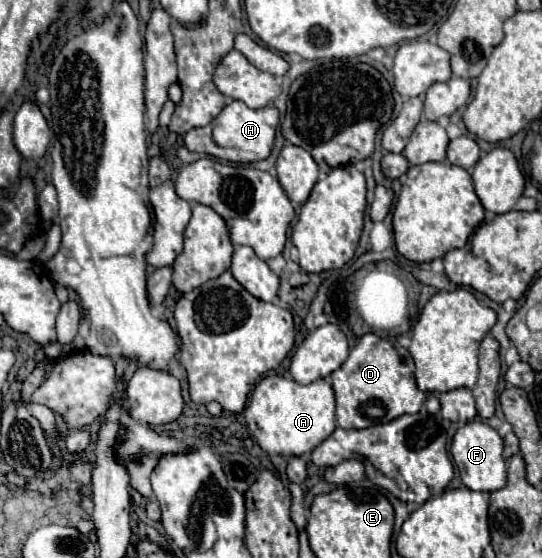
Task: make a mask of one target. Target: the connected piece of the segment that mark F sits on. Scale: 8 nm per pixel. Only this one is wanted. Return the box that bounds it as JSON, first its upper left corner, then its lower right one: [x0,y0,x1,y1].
[451,422,507,492]

